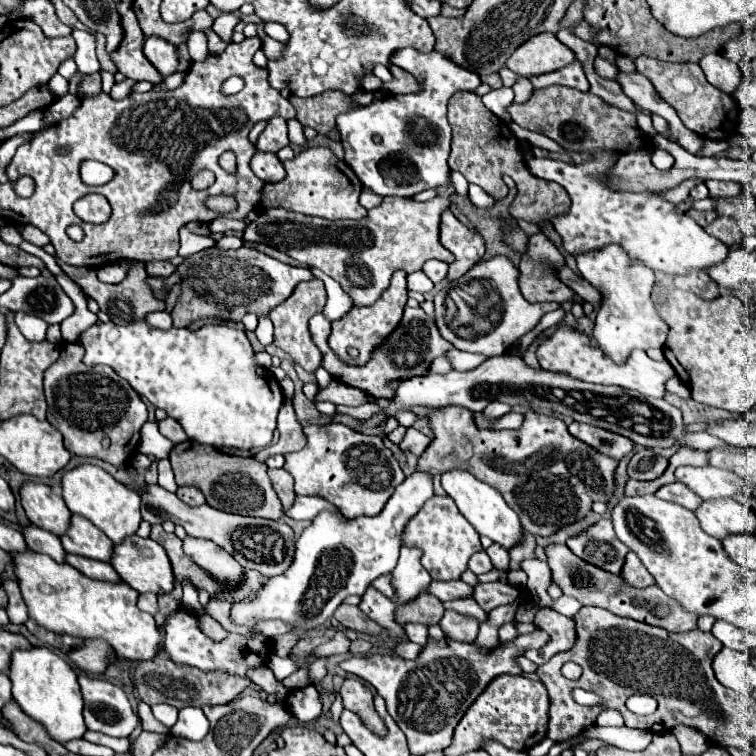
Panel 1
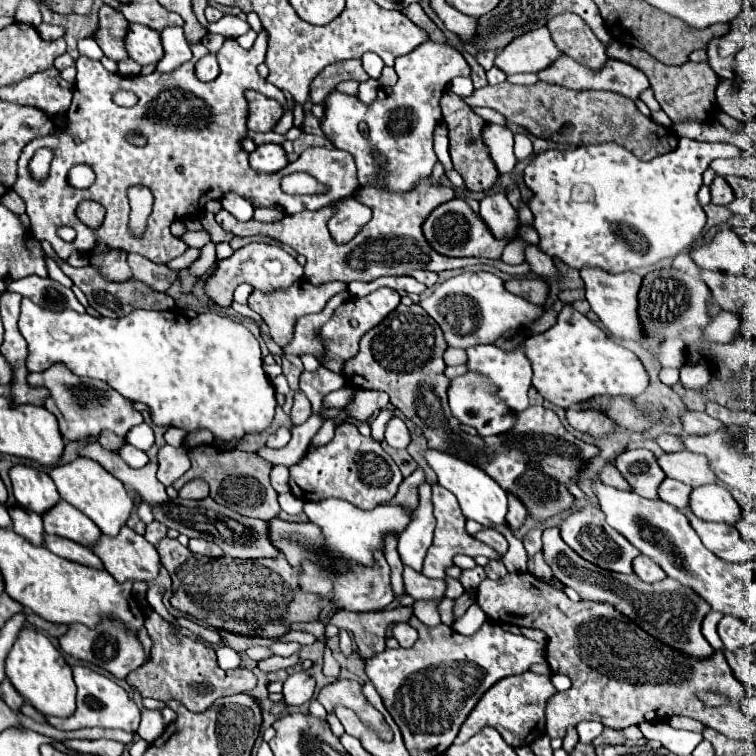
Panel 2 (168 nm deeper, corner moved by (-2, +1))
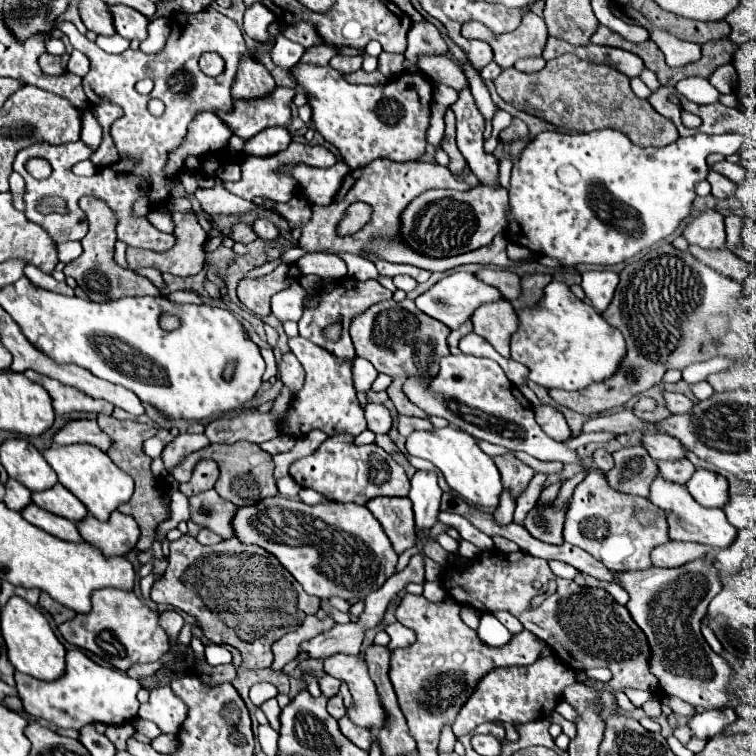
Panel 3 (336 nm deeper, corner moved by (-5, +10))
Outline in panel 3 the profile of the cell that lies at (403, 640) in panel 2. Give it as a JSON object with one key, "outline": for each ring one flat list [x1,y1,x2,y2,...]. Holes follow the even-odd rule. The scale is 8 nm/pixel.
{"outline":[[394,622,394,624,386,626,386,632,390,636,390,642,388,642,390,652,396,650,396,648,408,648,416,640,416,634,410,628,402,626,400,622]]}

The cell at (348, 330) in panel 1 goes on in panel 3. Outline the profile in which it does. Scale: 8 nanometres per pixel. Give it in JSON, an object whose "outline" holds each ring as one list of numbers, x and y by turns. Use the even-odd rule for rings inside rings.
{"outline":[[340,278,334,282,336,286,332,290,322,290,320,292,320,302,316,308,304,308,304,314,302,318,298,320,298,332,300,336,312,340,314,344,326,348,328,352,332,352,334,356,338,356,340,360,352,360,356,354,354,354,354,346,352,346,352,340,350,340,350,334,348,334,348,326,350,326,350,320,358,314,362,314,368,306,376,304,376,302,382,302,382,300,390,300,392,298,392,292,382,288,376,280,366,280,366,282,360,282,356,278],[340,322,342,324,342,332,340,332,340,338,336,342,332,340,326,340,324,338,324,328,330,326,330,324,336,324]]}

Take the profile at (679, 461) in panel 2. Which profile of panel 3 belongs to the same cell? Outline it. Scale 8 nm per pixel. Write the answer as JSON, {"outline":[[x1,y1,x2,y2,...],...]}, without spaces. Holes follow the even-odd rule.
{"outline":[[644,432,642,446,654,460,680,460,686,458,684,446,674,436,662,432]]}

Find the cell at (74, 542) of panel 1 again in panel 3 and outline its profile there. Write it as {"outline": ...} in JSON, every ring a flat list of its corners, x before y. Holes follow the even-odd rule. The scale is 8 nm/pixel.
{"outline":[[60,482,46,492,32,492,32,502,72,522,80,522,88,514,86,506,74,494,70,494,70,490,66,490]]}

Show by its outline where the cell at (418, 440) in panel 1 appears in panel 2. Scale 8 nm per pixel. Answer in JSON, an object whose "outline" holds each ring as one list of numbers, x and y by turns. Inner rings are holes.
{"outline":[[393,419,389,425,387,425,387,431,385,431,385,441,395,447,395,449,407,449,409,443,411,443,411,431,407,429,407,425,401,421,401,419]]}

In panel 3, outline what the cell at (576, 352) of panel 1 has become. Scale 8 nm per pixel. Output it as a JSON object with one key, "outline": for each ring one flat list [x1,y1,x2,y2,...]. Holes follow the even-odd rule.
{"outline":[[552,280,544,288,544,296,538,304,534,304,532,308,518,310,516,314,518,314,518,330,510,336,510,358,528,368,528,380,548,390,560,388,572,392,572,390,582,390,592,382,602,382,618,370,626,354,626,344,622,340,620,330,610,326,590,304,578,300,564,282]]}

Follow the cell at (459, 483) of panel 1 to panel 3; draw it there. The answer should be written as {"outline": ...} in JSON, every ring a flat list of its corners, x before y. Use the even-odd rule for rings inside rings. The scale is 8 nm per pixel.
{"outline":[[452,426,430,430,430,432,414,430,406,438,406,450,412,456,418,456,418,458,424,458,424,460,432,462,442,472,446,484,454,492,458,492,466,502,482,506,482,508,490,508,490,510,494,510,498,506,498,498,500,498,500,492,502,492,500,472,494,466,492,458,486,456,480,450,478,442,470,434,466,434,462,430,456,430]]}

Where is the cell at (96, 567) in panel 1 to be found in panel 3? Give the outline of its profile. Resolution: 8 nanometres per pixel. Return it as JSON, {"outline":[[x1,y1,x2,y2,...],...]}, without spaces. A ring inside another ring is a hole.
{"outline":[[34,502,30,506,26,506,26,510,20,512,30,524,46,530,48,534,56,536,56,538,62,538,66,542,84,542,82,536,78,534,76,530,76,524,62,518,62,516,56,516,56,514,50,514,48,510,42,510,40,506,36,506]]}

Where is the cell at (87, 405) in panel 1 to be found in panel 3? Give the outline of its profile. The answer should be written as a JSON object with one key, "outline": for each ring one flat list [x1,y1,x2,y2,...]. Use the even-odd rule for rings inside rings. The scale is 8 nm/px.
{"outline":[[26,370,24,372,30,380,38,382,40,386,46,388,46,392,52,398,52,406,56,410,56,414,74,414,74,412,88,412,88,414,112,414,112,404,106,400,94,400,86,394,82,394,80,390,66,386,58,380,50,380,34,370]]}

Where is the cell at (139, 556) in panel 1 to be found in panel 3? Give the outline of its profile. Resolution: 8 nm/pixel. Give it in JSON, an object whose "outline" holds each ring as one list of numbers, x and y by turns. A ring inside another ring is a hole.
{"outline":[[114,510,114,514,110,514,110,518,106,522,100,522,98,518,94,518,92,514,88,514,84,520,76,522,80,536,98,546,104,556,124,556,126,552,134,550,138,538,140,538,140,530,138,524,134,522,132,516,126,516,118,510]]}

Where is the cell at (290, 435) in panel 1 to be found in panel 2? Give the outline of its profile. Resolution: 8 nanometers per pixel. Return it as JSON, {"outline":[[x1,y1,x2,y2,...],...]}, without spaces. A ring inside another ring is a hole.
{"outline":[[279,429,273,437,267,439,267,447,273,447,273,449,279,449,279,447,285,447,291,439,291,433,287,429]]}

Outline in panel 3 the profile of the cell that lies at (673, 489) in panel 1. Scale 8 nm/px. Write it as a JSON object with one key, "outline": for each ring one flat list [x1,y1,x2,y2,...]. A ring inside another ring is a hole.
{"outline":[[686,458,678,460,678,462,658,462,658,470,660,474,670,480,670,482,678,482,678,484,686,484,690,474,696,470,692,466,692,462,688,462]]}

